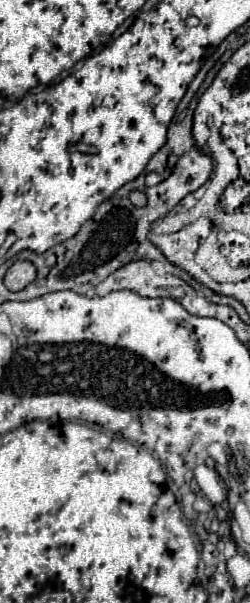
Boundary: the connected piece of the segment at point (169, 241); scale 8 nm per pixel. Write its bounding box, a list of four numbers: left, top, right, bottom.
[148,223,210,285]

